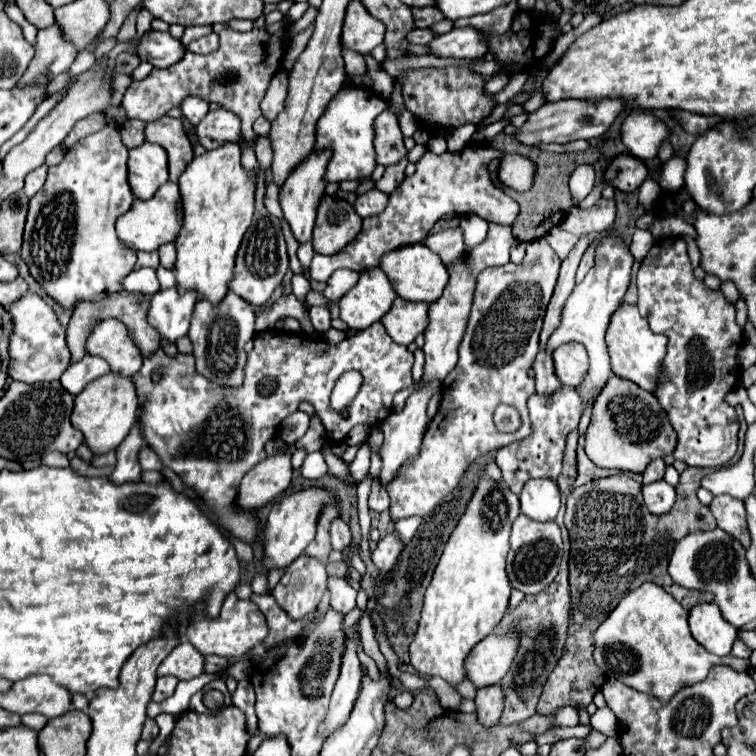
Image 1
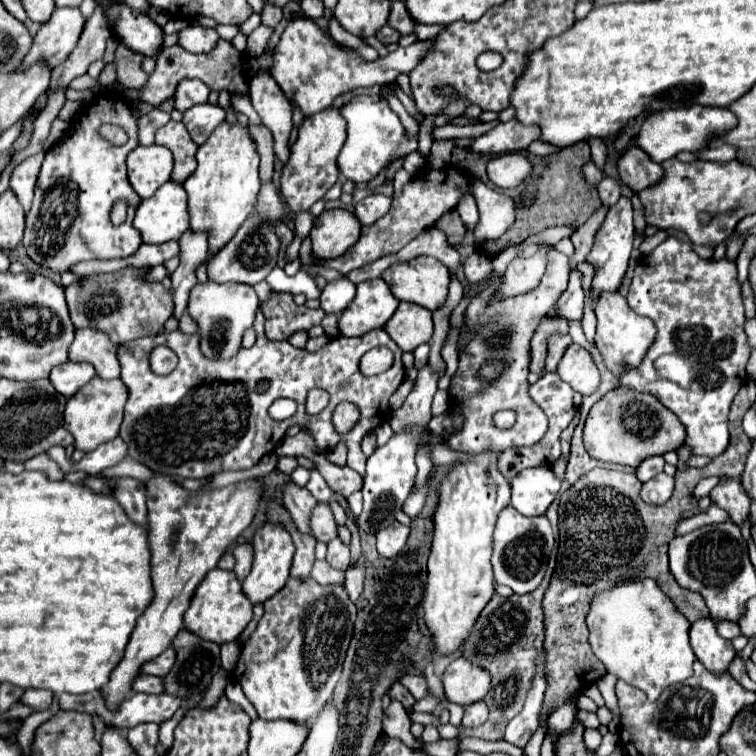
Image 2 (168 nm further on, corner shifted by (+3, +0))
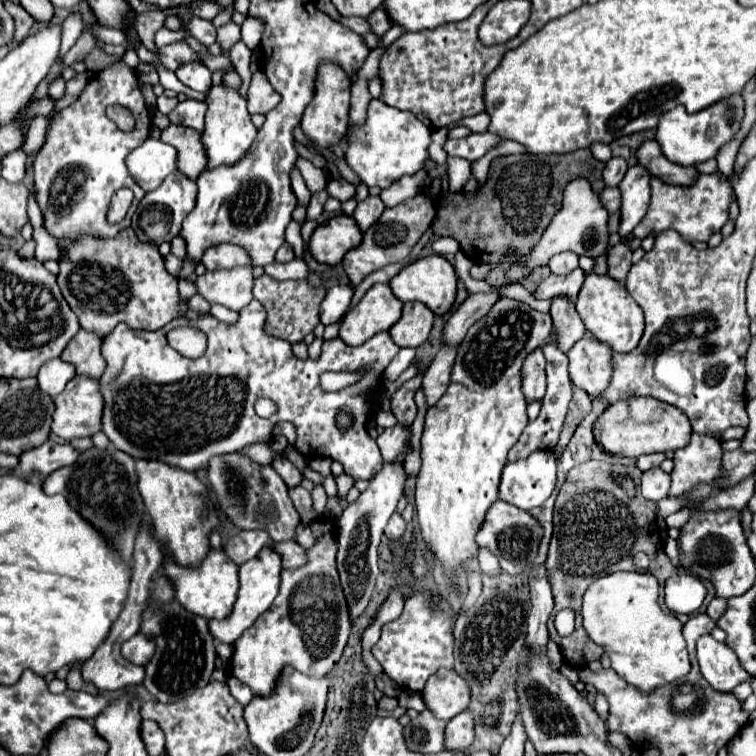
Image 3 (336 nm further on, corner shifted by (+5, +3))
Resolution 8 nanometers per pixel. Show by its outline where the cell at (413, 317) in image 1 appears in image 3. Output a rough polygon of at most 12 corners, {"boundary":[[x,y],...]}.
{"boundary":[[405,302],[389,334],[401,348],[421,346],[433,328],[433,312]]}

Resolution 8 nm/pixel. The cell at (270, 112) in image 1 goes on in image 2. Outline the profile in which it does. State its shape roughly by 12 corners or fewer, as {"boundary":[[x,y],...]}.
{"boundary":[[267,71],[249,79],[257,115],[273,131],[275,155],[289,161],[291,103]]}

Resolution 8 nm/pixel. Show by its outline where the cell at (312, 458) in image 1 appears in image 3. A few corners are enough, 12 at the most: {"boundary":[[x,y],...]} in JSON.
{"boundary":[[315,484],[311,490],[315,500],[315,510],[323,514],[327,504],[323,484]]}

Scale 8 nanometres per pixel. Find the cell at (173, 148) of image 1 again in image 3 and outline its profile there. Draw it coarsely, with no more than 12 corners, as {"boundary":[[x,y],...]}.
{"boundary":[[169,124],[161,140],[177,150],[177,170],[191,180],[207,166],[199,132]]}

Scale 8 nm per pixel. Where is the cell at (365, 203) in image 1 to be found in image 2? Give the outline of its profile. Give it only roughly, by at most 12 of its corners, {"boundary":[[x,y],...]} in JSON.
{"boundary":[[373,193],[355,205],[361,225],[389,211],[391,197]]}

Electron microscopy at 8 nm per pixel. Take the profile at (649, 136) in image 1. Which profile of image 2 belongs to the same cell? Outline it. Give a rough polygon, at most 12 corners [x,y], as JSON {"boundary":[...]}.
{"boundary":[[693,107],[653,113],[637,147],[663,163],[707,147],[729,131],[729,109]]}

